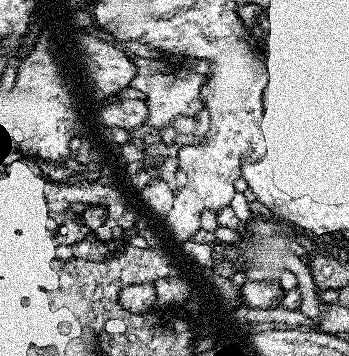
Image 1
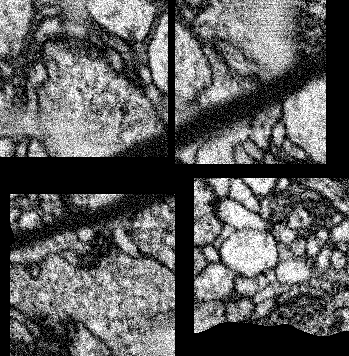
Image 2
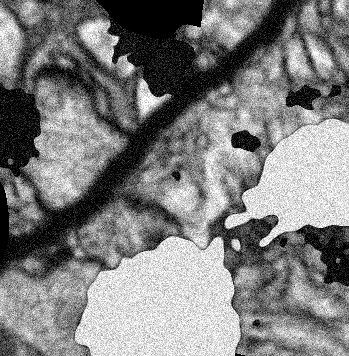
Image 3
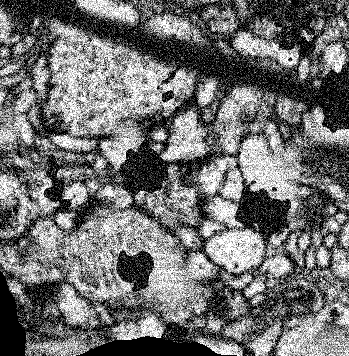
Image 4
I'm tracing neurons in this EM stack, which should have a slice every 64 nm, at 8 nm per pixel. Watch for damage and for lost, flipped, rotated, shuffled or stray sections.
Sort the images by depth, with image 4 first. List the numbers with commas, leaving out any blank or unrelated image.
4, 2, 3, 1

